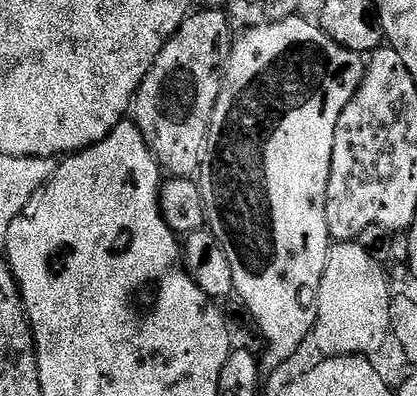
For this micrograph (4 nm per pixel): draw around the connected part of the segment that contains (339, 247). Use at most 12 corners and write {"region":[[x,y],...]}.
{"region":[[359,242],[330,247],[312,338],[325,358],[390,339],[389,280]]}

